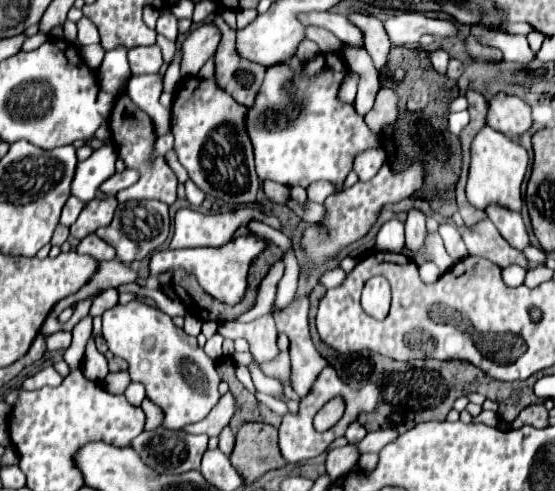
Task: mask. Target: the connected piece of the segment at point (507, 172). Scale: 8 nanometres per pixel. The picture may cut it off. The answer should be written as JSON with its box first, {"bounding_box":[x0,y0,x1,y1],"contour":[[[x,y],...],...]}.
{"bounding_box":[467,126,529,212],"contour":[[[485,126],[471,144],[467,200],[479,210],[485,210],[489,204],[499,204],[507,210],[521,212],[521,206],[523,206],[521,186],[523,186],[527,168],[529,168],[527,150],[521,144],[515,144],[513,140],[509,140],[507,136],[501,136],[501,132]]]}

